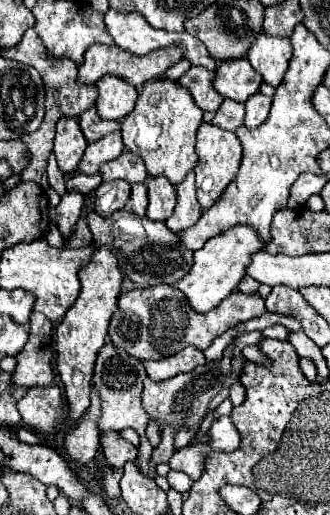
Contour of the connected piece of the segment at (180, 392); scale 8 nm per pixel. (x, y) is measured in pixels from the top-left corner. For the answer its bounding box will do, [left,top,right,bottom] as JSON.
[142,343,232,465]

